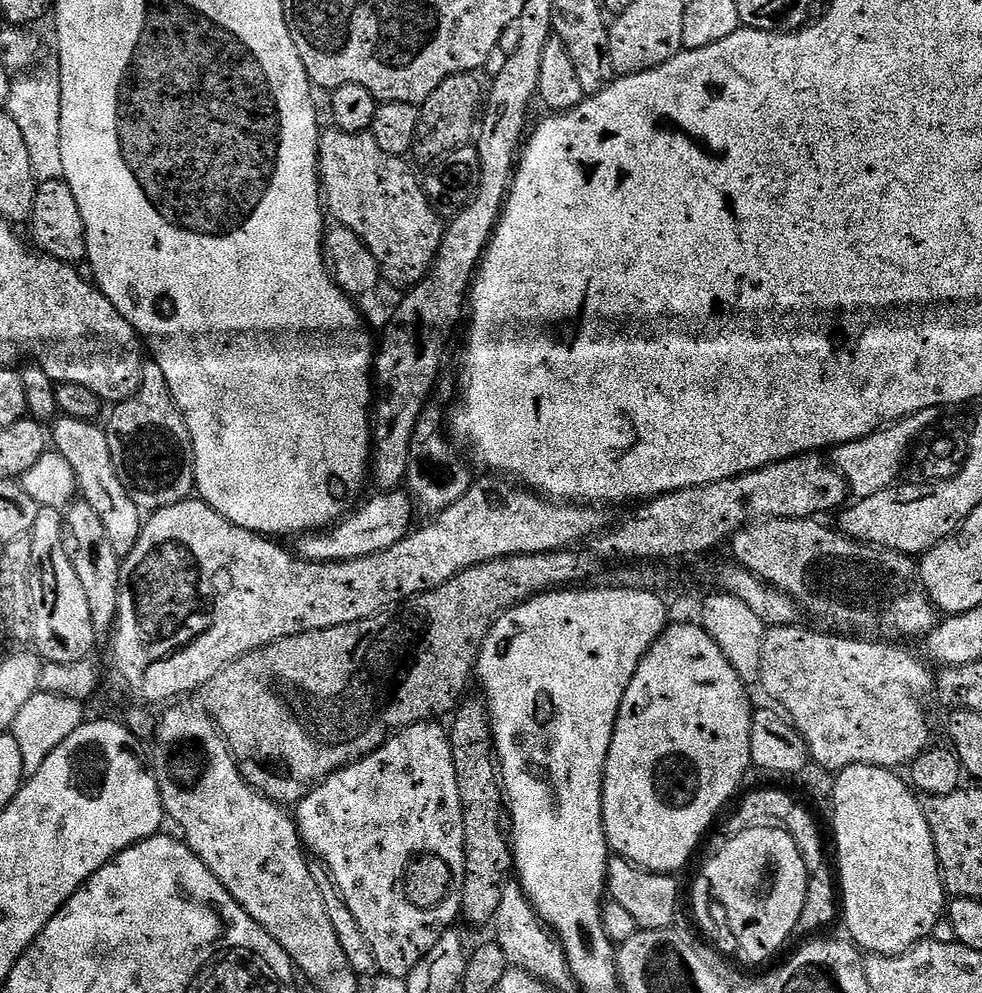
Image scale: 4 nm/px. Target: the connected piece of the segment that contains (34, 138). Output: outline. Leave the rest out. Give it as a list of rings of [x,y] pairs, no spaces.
[[[48,30],[44,38],[44,48],[39,51],[38,59],[31,67],[31,70],[17,75],[8,86],[8,103],[6,111],[14,122],[18,122],[18,130],[22,130],[22,138],[26,138],[26,150],[30,154],[30,166],[32,175],[37,181],[58,180],[64,175],[62,170],[62,142],[60,141],[60,115],[62,114],[62,86],[60,85],[60,50],[56,45],[55,31]]]

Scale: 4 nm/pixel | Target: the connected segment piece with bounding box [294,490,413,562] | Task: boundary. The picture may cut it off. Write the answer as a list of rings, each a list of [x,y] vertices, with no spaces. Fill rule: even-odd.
[[[393,490],[383,495],[376,494],[360,509],[349,511],[339,522],[325,527],[323,530],[312,530],[301,535],[294,547],[294,552],[301,560],[331,562],[334,560],[357,560],[370,554],[378,554],[391,544],[396,544],[408,535],[413,513],[410,511],[410,500],[403,491]]]

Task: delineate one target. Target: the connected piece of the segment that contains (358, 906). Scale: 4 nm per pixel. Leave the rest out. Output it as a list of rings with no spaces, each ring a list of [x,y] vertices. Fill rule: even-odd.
[[[425,722],[399,729],[368,756],[362,756],[347,764],[345,768],[331,772],[327,780],[322,781],[294,808],[294,819],[297,828],[300,829],[301,841],[306,845],[307,851],[313,857],[316,855],[316,858],[323,861],[327,871],[332,873],[332,883],[335,884],[339,896],[346,902],[350,914],[358,922],[362,934],[366,934],[366,938],[373,946],[378,945],[378,968],[384,974],[400,974],[403,973],[403,968],[415,973],[425,954],[455,925],[452,923],[455,922],[456,916],[458,920],[461,915],[460,899],[464,881],[464,811],[458,794],[458,778],[452,761],[452,742],[445,725],[443,728],[440,724],[443,723]]]

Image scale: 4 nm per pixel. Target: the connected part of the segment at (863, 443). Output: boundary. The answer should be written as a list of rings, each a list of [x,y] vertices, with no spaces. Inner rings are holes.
[[[941,409],[922,410],[913,416],[895,421],[883,428],[877,428],[868,436],[851,440],[845,444],[837,444],[830,452],[830,463],[839,472],[848,491],[856,500],[870,498],[870,494],[878,494],[883,488],[891,488],[901,479],[900,467],[904,464],[904,455],[912,444],[912,439],[919,432],[924,432],[936,419],[942,416]]]

